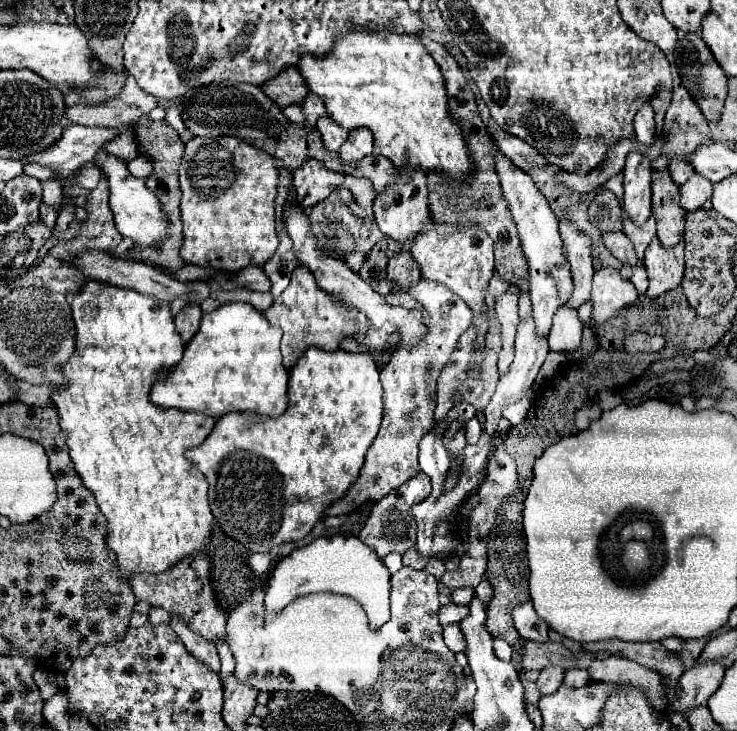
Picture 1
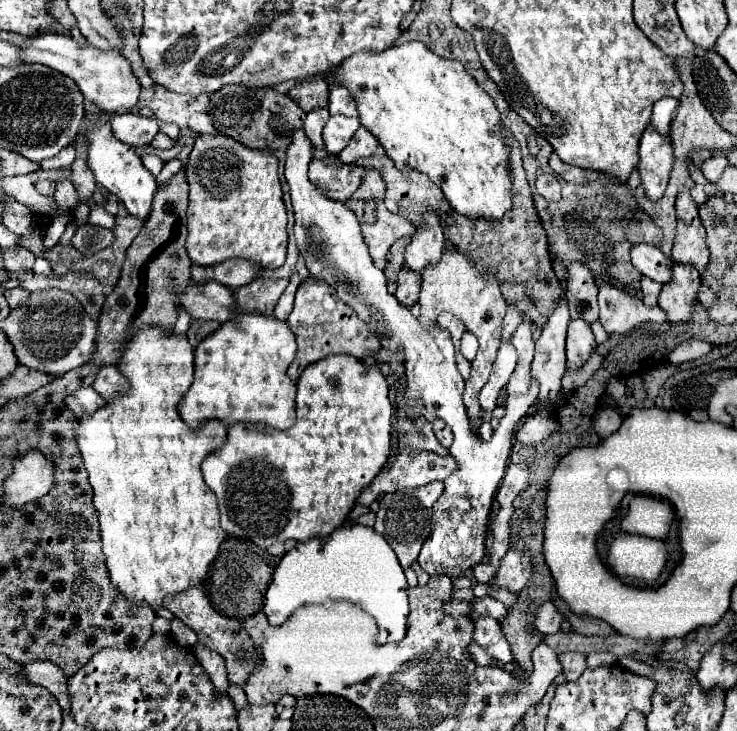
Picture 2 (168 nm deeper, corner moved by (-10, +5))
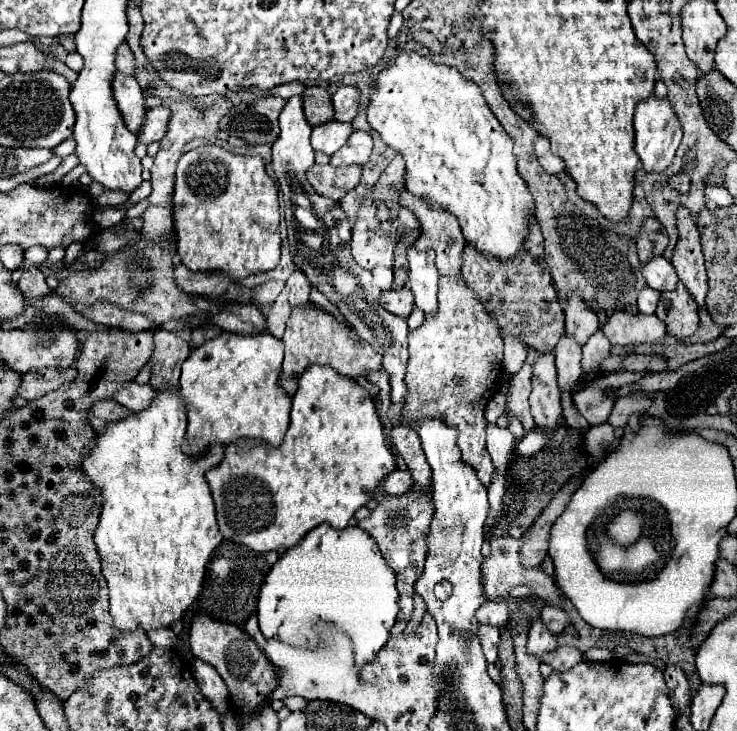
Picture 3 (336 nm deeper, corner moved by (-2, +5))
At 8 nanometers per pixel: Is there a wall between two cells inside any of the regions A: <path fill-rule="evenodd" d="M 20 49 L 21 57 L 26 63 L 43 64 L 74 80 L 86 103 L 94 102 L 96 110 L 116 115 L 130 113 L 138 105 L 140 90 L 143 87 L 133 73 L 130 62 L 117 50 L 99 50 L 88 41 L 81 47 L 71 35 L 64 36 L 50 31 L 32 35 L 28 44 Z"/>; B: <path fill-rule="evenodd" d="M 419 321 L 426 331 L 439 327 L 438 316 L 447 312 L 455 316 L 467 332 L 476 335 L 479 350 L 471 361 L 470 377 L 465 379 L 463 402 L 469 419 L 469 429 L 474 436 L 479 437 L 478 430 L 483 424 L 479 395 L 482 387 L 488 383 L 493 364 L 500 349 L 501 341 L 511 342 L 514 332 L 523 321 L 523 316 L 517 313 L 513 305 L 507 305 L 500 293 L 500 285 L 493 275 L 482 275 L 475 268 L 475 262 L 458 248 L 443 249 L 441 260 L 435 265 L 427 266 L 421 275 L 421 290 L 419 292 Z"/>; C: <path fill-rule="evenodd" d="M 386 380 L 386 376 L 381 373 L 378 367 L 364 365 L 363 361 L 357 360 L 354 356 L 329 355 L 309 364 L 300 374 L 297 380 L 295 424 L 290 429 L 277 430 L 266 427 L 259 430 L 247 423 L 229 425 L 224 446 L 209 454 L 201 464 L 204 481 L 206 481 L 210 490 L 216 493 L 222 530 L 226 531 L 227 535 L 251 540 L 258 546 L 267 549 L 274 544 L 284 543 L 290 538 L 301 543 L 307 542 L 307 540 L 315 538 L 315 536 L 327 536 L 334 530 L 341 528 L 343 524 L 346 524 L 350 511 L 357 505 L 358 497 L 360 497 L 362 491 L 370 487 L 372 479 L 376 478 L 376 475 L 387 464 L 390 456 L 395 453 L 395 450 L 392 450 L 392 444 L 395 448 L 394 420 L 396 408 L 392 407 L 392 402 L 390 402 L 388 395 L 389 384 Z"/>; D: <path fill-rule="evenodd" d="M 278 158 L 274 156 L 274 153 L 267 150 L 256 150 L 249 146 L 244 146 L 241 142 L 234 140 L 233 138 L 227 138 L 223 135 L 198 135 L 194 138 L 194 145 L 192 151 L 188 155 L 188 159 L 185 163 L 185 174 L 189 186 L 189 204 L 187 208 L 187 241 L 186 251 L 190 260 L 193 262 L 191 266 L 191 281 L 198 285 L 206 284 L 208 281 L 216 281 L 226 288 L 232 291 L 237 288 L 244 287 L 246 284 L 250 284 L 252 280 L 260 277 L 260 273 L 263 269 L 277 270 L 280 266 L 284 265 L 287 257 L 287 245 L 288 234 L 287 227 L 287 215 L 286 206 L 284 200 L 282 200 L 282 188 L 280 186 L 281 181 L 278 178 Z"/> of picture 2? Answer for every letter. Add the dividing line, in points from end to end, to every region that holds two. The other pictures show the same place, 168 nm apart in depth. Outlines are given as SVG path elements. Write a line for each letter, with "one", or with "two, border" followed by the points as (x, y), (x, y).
A: one
B: two, border (507, 305), (500, 328), (500, 337), (502, 339)
C: one
D: two, border (193, 265), (205, 266), (225, 259), (243, 258), (257, 264), (262, 269)

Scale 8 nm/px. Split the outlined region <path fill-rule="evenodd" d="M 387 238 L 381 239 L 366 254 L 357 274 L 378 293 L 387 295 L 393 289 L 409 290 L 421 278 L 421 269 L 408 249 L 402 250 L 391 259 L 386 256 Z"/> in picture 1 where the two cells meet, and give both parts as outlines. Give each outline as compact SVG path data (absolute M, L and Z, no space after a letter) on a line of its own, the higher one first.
M387 238L381 239L371 251L366 254L364 262L357 274L369 283L378 293L387 295L395 288L395 283L391 282L387 274L387 263L389 258L386 256L388 245Z
M408 249L402 250L398 255L394 255L387 263L387 274L391 282L395 283L395 290L409 290L410 286L415 285L419 278L421 278L421 269L417 261L412 258L411 252Z

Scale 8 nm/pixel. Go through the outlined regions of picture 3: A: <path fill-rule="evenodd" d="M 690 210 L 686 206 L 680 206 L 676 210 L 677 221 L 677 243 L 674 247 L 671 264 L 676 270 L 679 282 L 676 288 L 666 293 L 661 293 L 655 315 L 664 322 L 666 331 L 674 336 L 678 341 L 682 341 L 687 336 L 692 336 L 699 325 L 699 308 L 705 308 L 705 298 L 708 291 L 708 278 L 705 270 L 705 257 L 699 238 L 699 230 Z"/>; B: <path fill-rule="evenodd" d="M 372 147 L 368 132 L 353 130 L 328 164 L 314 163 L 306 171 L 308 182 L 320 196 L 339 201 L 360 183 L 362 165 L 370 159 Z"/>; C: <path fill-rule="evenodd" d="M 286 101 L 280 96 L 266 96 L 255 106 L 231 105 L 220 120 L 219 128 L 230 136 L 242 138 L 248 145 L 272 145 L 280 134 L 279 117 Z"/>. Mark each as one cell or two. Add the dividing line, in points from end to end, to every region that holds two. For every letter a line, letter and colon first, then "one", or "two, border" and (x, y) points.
A: two, border (679, 281), (682, 282), (699, 307)
B: two, border (329, 164), (340, 166), (358, 163), (361, 166)
C: one

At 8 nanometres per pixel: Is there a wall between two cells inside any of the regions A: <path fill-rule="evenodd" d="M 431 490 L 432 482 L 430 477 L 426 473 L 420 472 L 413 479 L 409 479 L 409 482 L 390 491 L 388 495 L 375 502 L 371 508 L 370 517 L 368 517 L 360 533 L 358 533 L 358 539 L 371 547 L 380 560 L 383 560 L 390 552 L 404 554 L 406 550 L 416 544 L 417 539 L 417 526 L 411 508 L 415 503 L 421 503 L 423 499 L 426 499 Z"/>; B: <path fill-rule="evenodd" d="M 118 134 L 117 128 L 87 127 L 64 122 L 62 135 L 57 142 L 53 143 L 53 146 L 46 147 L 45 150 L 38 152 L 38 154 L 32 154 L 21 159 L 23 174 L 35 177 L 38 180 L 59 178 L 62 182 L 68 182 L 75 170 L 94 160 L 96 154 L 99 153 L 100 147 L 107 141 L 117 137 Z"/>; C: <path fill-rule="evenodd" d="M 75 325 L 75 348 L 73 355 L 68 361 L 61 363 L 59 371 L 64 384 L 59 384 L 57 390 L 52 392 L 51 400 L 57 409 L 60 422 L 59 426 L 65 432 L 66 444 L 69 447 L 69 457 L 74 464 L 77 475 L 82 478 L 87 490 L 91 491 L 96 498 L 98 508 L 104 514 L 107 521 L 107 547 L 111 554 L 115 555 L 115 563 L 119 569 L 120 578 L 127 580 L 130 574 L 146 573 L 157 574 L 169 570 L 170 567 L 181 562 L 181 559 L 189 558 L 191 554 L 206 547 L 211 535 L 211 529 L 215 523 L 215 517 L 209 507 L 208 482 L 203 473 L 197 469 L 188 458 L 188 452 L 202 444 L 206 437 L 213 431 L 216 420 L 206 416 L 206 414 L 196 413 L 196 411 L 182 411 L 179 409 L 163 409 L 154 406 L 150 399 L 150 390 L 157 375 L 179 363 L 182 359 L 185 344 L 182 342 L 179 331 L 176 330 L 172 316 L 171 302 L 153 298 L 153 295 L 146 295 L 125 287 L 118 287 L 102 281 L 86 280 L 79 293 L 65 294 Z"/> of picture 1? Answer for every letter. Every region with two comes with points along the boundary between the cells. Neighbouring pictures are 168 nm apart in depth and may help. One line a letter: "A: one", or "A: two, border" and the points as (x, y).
A: one
B: two, border (23, 165), (32, 163), (42, 164), (57, 177)
C: one

